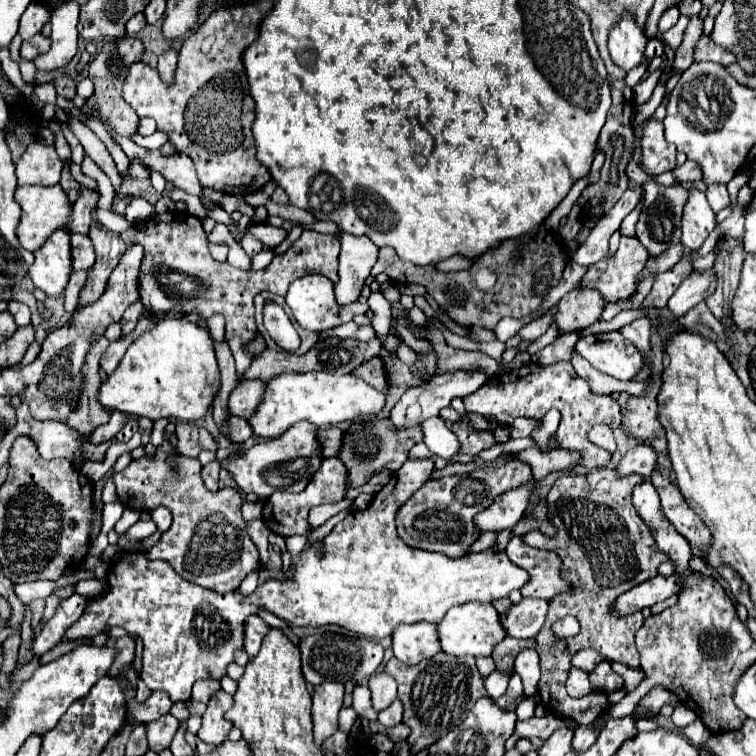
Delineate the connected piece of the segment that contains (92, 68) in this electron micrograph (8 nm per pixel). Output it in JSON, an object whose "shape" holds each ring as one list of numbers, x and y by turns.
{"shape":[[124,36,116,42,106,44,102,48,102,52,88,66,88,78,96,86,96,94,92,98,88,98,88,106,100,108,102,118,110,124,110,128,114,128,118,134,122,134,126,138,130,138,136,132,138,116,136,116,136,112,132,112,132,108,128,108,128,104,124,104,124,100,120,100,120,88,124,84,124,72,128,72,128,64,138,62,142,54,144,54,142,42,138,38,126,38]]}

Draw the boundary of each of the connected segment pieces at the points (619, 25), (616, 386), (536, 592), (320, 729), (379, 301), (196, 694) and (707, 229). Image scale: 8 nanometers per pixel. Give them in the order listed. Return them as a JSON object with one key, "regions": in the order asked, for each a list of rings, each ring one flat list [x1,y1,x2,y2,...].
{"regions":[[[622,12,620,20,612,26,608,34,608,48,610,56,616,66,624,68,626,72,638,66,644,60,644,48,648,38,636,24,630,12]],[[576,352,572,354,570,364,576,368,576,374,580,374,580,378,584,378,592,390,592,394,598,396,610,396,614,392,628,392,628,394,640,394,644,390,644,384,638,382,620,382,608,374,598,372,596,368,592,368,588,362,580,360,580,356,576,356]],[[514,536,506,546,506,556,512,564,526,570,530,574,524,588,520,588,522,596,552,600,552,596,566,592,568,584,560,578,560,558,554,552,544,552,538,548,528,548,522,544,518,536]],[[324,682,312,690,312,720,314,740,320,746,324,738,338,730,338,710,342,708,344,686,338,682]],[[380,291,371,292,367,299,370,310,374,313,371,325,376,332,376,338,384,344,384,339,389,333,392,320,391,304,382,296]],[[198,680,192,688,192,700,206,704,218,690,220,690,220,682,216,682,216,680]],[[690,190,690,198,684,208,680,242,686,246,686,250,696,252,704,244,708,234,714,230,714,226,716,226,714,212,708,206,704,192]]]}

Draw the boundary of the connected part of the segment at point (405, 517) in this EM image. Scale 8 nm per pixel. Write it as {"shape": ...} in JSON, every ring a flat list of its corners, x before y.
{"shape":[[508,462,506,466,500,466,496,470,474,470,468,474,428,480,396,512,398,538,412,548,460,558,468,552,470,544,478,538,478,536,472,536,474,516,486,510,496,496,512,488,526,486,528,482,532,482,532,472,526,462]]}

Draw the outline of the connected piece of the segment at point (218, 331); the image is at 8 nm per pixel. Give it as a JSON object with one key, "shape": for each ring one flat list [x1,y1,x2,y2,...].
{"shape":[[220,314,210,316,210,318,206,320,206,326,208,326,212,338,216,338,216,340,224,340,224,324,222,324,222,316,220,316]]}

